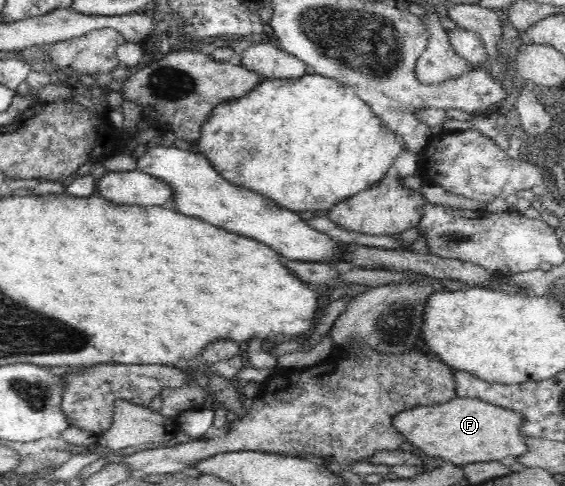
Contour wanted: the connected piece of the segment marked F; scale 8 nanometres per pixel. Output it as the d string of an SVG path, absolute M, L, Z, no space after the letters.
M455 396L451 401L437 405L411 407L395 413L391 417L391 424L397 432L403 434L403 439L421 450L429 457L443 457L446 463L464 466L468 463L499 461L507 455L517 457L527 451L524 438L519 432L519 425L523 423L519 412L500 408L475 398L460 398Z

